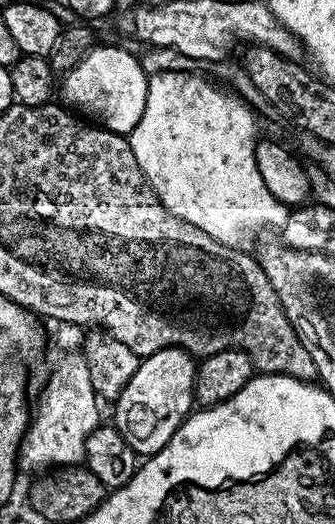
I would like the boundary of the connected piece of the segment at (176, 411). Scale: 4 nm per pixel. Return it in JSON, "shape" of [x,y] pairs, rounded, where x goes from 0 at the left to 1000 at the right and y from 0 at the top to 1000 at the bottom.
{"shape":[[[484,664],[469,676],[424,681],[409,698],[409,714],[385,721],[385,737],[361,744],[361,752],[337,765],[343,802],[337,815],[355,823],[361,836],[397,851],[403,868],[418,874],[463,870],[499,849],[504,836],[570,792],[582,771],[582,714],[588,708],[585,681],[567,679],[549,664]]]}

